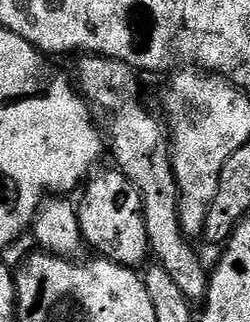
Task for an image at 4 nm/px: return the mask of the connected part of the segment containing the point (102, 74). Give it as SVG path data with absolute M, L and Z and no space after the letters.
M84 55L79 58L80 66L76 69L75 84L79 92L97 110L104 112L104 117L108 120L108 129L106 128L106 141L110 146L110 153L116 156L114 161L115 168L138 187L140 198L142 199L142 211L146 219L146 235L148 236L148 248L151 256L160 264L165 271L174 279L174 284L182 290L182 295L190 303L203 302L208 296L208 278L209 270L204 270L204 265L200 262L198 254L192 250L193 242L184 233L184 228L180 222L180 184L176 181L174 167L172 166L172 154L170 152L170 137L160 126L160 121L140 102L140 81L137 70L131 69L126 63L115 61L109 57L93 57Z

